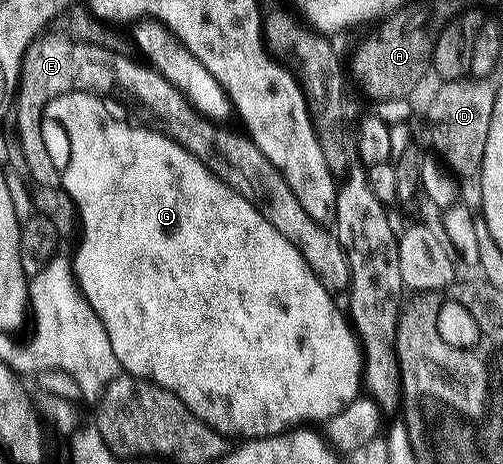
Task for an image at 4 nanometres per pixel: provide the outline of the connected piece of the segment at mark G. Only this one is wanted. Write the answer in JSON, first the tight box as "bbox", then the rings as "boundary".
{"bbox":[46,90,364,440],"boundary":[[[89,90],[65,92],[49,100],[46,117],[60,122],[67,137],[67,167],[64,165],[61,170],[61,186],[79,213],[80,226],[79,247],[73,257],[74,282],[83,301],[101,320],[120,367],[134,378],[155,382],[176,394],[193,416],[212,426],[218,434],[244,434],[242,437],[247,440],[269,438],[304,424],[315,424],[311,422],[326,423],[327,419],[360,397],[364,364],[361,343],[348,315],[335,307],[332,291],[311,271],[298,248],[289,244],[289,240],[285,240],[285,236],[281,236],[281,232],[277,232],[261,212],[257,212],[244,194],[224,182],[210,166],[190,154],[174,138],[158,129],[146,130],[143,126],[130,126],[111,118],[106,104],[99,98],[102,97],[98,93]]]}

